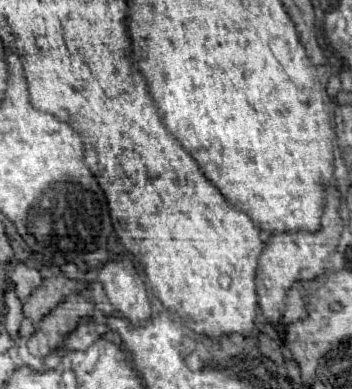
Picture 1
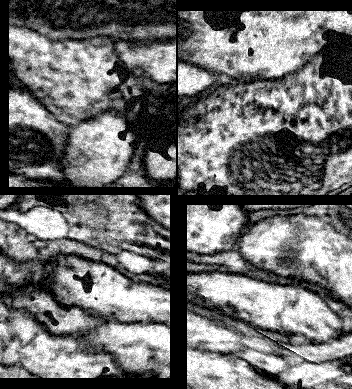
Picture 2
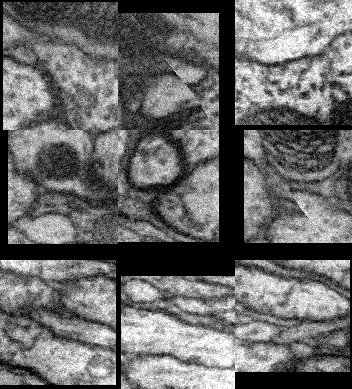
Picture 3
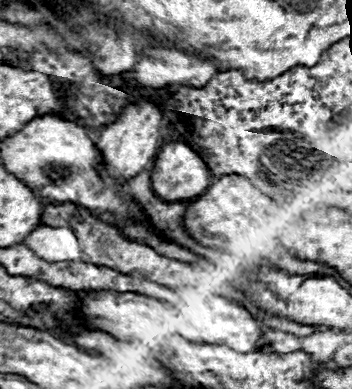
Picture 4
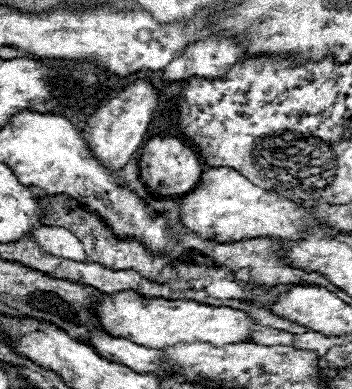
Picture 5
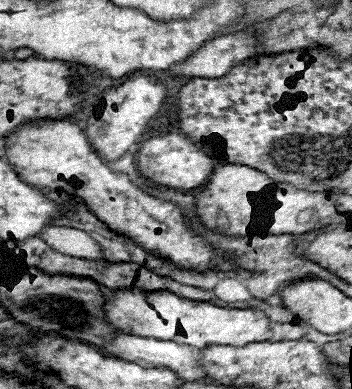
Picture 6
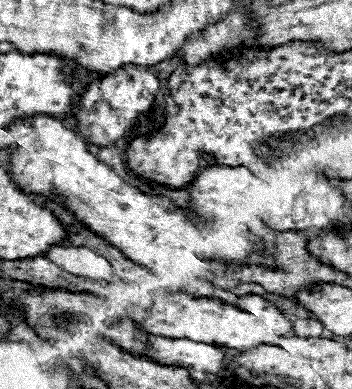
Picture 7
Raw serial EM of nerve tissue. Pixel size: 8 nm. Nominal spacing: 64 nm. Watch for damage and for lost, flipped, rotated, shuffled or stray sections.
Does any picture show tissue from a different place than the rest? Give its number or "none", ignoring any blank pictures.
1

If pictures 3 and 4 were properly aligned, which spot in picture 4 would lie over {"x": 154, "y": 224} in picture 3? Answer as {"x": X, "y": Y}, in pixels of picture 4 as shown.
{"x": 170, "y": 239}

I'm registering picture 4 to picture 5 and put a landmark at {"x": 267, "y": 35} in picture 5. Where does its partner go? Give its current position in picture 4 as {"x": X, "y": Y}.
{"x": 245, "y": 47}

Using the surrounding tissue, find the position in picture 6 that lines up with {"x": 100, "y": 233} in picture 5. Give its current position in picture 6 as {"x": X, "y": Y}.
{"x": 97, "y": 226}

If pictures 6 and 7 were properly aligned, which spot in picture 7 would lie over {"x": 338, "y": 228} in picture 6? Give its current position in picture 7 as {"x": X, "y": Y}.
{"x": 334, "y": 225}

